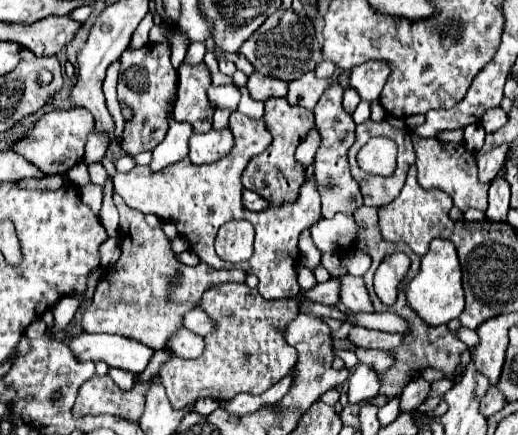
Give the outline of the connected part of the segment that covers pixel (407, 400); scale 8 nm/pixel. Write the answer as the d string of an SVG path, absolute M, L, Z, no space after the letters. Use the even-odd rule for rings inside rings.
M422 377L412 379L412 381L404 387L404 391L402 391L402 395L400 395L400 409L402 409L404 413L414 411L416 407L420 407L420 405L426 401L428 393L430 393L430 383L428 383L428 381L424 381Z

